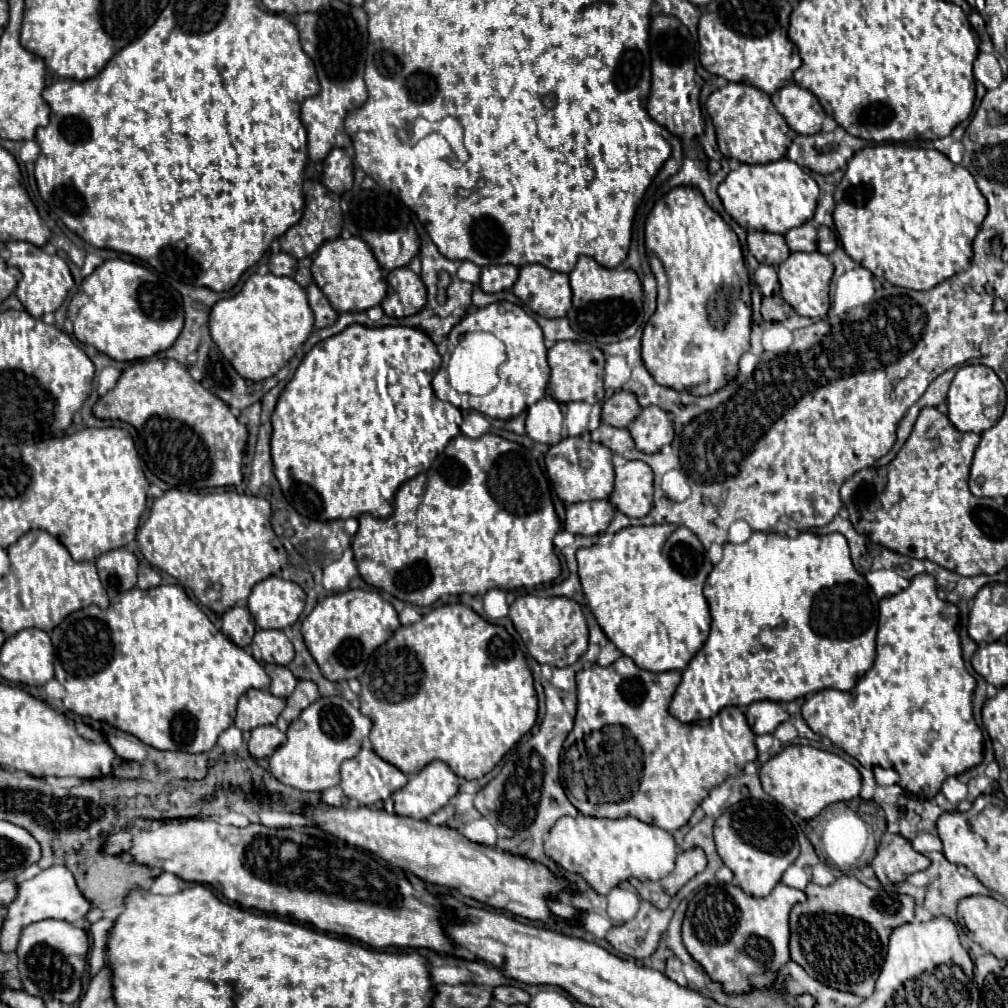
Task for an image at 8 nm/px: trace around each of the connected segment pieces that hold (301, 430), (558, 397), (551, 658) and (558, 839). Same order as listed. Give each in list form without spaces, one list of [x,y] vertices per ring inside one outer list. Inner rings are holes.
[[[360,324],[348,326],[344,332],[318,342],[302,360],[298,366],[294,378],[286,384],[284,392],[278,398],[278,404],[272,414],[272,464],[274,464],[274,474],[280,482],[280,488],[284,492],[284,498],[290,502],[296,512],[300,512],[306,518],[312,520],[348,520],[348,518],[358,518],[362,514],[372,514],[374,518],[388,518],[394,510],[394,494],[398,486],[410,478],[414,478],[420,472],[426,472],[434,458],[446,448],[446,444],[460,434],[460,424],[462,424],[462,414],[458,408],[454,408],[450,402],[442,402],[436,398],[432,390],[432,378],[438,372],[442,364],[442,358],[438,354],[436,344],[424,336],[424,332],[408,326],[384,326],[384,328],[366,328]]]
[[[562,340],[560,344],[554,344],[548,350],[548,364],[552,370],[552,378],[548,382],[548,392],[556,402],[574,402],[574,400],[582,400],[588,404],[596,404],[602,402],[604,398],[604,384],[602,384],[602,376],[604,376],[604,354],[600,348],[586,344],[586,342],[572,342],[572,340]]]
[[[532,594],[519,596],[510,606],[510,620],[516,632],[526,644],[528,654],[540,664],[554,668],[572,666],[588,648],[588,626],[584,620],[582,606],[563,596],[538,597]]]
[[[580,812],[576,818],[560,818],[544,842],[544,852],[566,872],[580,874],[592,890],[598,894],[608,894],[614,886],[628,878],[638,880],[660,880],[672,872],[676,862],[676,842],[674,836],[658,826],[644,824],[636,818],[606,820],[606,818],[588,818]]]

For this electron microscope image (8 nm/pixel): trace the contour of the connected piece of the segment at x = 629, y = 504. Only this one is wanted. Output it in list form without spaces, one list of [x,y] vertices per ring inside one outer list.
[[[630,460],[618,466],[610,502],[630,518],[644,518],[652,508],[652,480],[652,468],[646,462]]]

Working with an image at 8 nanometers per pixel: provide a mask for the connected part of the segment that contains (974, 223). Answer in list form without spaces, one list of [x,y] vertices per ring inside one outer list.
[[[880,143],[856,152],[836,186],[834,200],[834,224],[846,254],[876,278],[910,290],[930,290],[942,280],[966,270],[972,262],[972,242],[988,214],[986,198],[964,166],[950,162],[938,150],[903,143]]]

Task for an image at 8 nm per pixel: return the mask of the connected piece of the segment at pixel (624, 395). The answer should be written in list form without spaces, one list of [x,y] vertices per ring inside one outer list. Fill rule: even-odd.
[[[616,392],[610,400],[604,402],[602,406],[602,422],[610,424],[614,428],[626,428],[638,414],[640,414],[640,404],[632,392]]]

